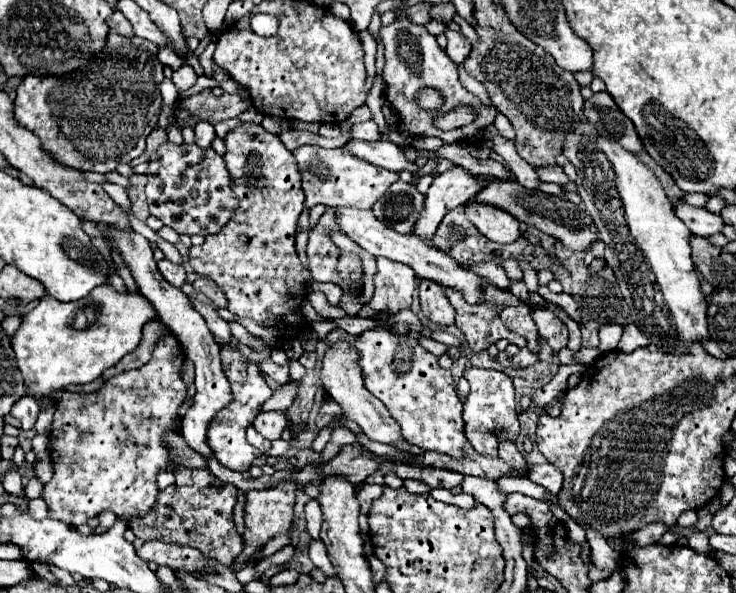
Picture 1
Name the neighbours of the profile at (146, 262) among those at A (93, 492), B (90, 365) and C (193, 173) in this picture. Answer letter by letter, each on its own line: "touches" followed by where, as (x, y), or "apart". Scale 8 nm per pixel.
A: touches (180, 345)
B: touches (150, 303)
C: apart

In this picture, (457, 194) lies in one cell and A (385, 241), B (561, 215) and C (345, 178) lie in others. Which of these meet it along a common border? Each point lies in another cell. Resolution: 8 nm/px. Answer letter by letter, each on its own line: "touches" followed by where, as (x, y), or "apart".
A: touches (419, 236)
B: touches (479, 190)
C: apart

